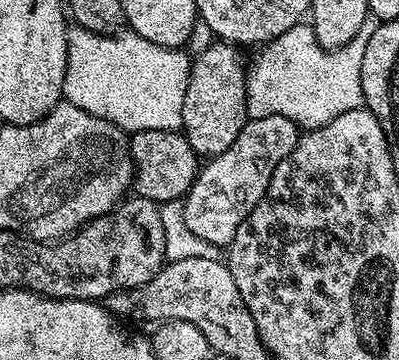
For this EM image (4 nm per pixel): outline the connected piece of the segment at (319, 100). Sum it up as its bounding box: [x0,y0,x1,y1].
[246,21,372,129]

